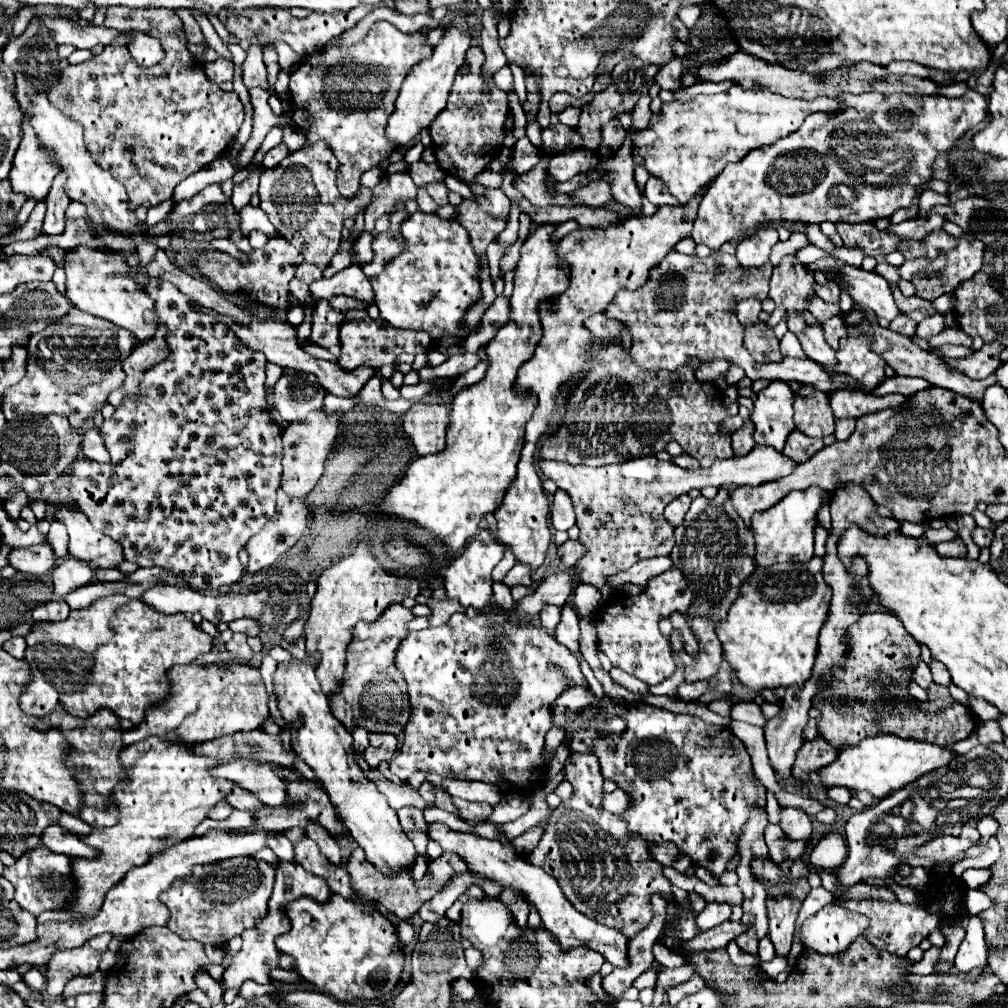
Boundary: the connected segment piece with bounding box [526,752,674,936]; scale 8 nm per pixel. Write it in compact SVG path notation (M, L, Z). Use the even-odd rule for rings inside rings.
M572 752L570 758L566 760L566 780L572 784L574 792L572 798L568 802L562 802L550 822L546 832L542 834L542 840L538 844L536 850L552 850L548 852L548 856L526 856L526 860L534 866L544 868L550 876L556 876L558 884L562 884L562 892L566 892L566 898L574 904L574 908L578 908L584 916L590 916L594 920L598 920L600 924L606 924L608 928L614 928L618 932L622 932L624 936L634 936L638 934L642 928L646 928L646 924L652 918L652 910L650 910L650 896L660 892L664 894L670 904L668 904L668 920L674 912L674 896L672 892L666 892L666 878L662 874L662 866L650 856L648 852L648 842L644 842L640 836L634 836L626 830L626 824L616 818L614 814L602 810L602 774L600 774L600 764L598 758L590 752L580 754L580 752ZM614 834L618 834L618 852L614 846Z

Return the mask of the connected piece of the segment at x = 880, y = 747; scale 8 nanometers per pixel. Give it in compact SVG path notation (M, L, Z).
M892 734L870 736L870 738L864 738L856 746L842 748L842 752L832 764L818 770L818 776L826 788L842 786L842 788L856 790L856 792L868 790L874 798L882 798L882 796L890 796L890 792L896 792L898 788L904 788L906 784L914 782L926 772L948 766L952 756L954 754L950 750L944 750L926 742L922 744L916 740L902 740Z

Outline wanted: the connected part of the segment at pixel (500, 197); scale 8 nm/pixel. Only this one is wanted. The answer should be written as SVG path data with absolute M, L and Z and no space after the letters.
M486 190L486 196L472 196L458 206L458 218L470 232L476 254L484 254L486 246L506 228L510 214L508 196L498 190Z

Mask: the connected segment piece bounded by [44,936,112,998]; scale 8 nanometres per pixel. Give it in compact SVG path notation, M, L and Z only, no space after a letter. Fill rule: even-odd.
M96 936L94 940L88 940L84 946L56 952L54 958L48 962L44 976L46 980L46 994L58 998L66 986L76 976L90 976L98 970L100 954L106 952L106 946L112 938L108 936Z

